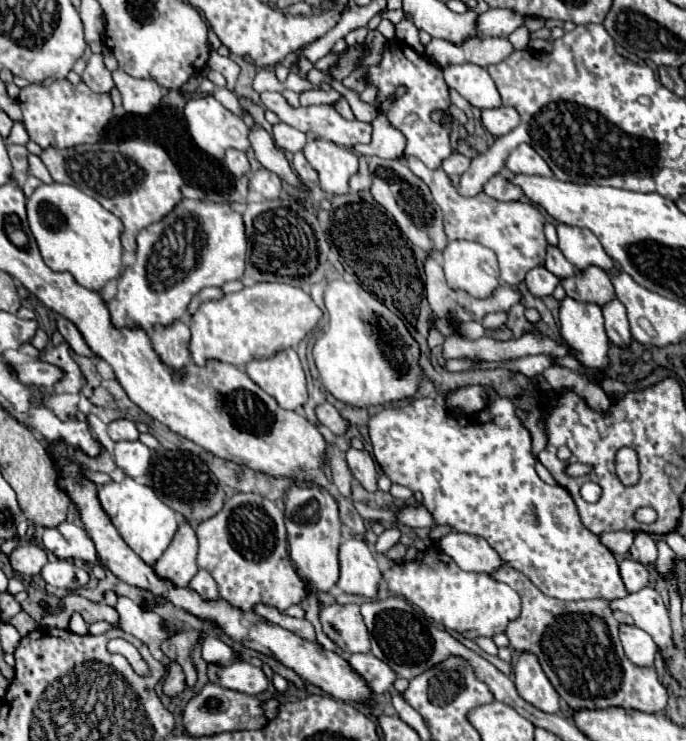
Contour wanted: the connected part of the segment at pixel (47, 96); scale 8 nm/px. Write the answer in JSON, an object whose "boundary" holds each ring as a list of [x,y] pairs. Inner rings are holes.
{"boundary":[[[67,80],[53,82],[51,86],[31,84],[19,92],[19,106],[23,112],[23,124],[29,138],[43,150],[53,146],[65,150],[77,144],[93,144],[101,138],[103,128],[113,118],[113,102],[109,94],[93,94],[83,82],[73,86]]]}

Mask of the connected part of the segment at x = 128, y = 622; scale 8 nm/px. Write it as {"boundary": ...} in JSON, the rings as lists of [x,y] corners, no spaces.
{"boundary":[[[121,596],[117,600],[117,614],[119,620],[117,624],[109,624],[109,622],[95,622],[89,626],[89,634],[105,634],[111,628],[121,628],[127,634],[133,634],[135,638],[143,640],[149,648],[149,652],[160,660],[164,666],[169,668],[171,661],[166,659],[165,654],[159,650],[159,640],[167,640],[171,636],[171,632],[165,628],[165,622],[159,614],[155,612],[145,612],[139,608],[137,602]]]}

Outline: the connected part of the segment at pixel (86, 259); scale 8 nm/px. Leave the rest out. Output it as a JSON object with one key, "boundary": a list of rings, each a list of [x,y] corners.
{"boundary":[[[55,182],[41,184],[27,198],[27,218],[41,256],[51,270],[69,272],[79,286],[95,292],[101,292],[109,280],[121,276],[123,224],[117,216],[113,216],[77,186]]]}

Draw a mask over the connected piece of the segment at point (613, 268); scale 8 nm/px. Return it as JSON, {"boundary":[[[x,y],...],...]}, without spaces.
{"boundary":[[[557,224],[559,250],[575,266],[575,270],[585,270],[585,266],[601,266],[601,270],[619,274],[619,266],[609,258],[599,244],[599,240],[587,230],[567,224]]]}

